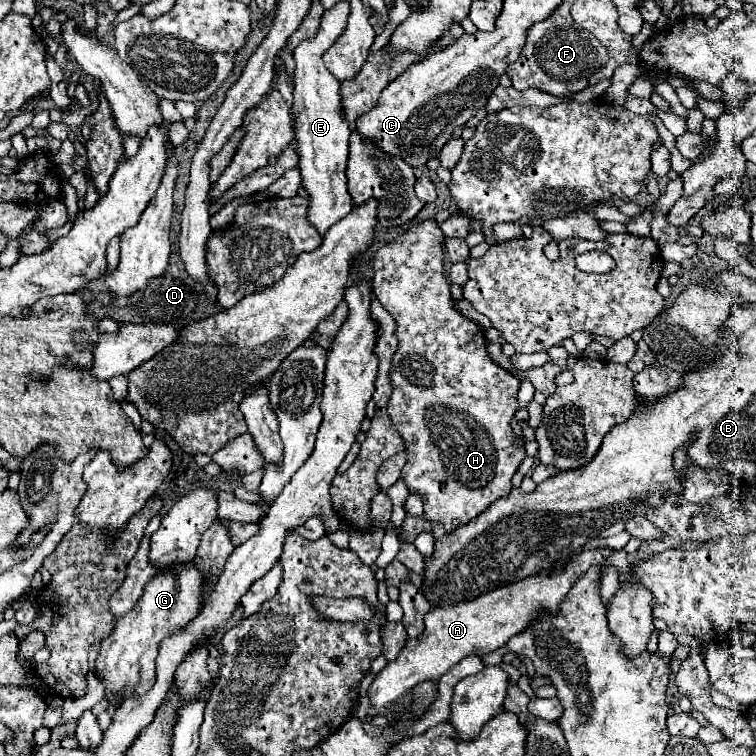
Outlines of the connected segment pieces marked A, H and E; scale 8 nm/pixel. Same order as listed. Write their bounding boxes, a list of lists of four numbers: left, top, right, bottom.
[[368,549,612,707],[372,221,526,533],[294,1,352,235]]

